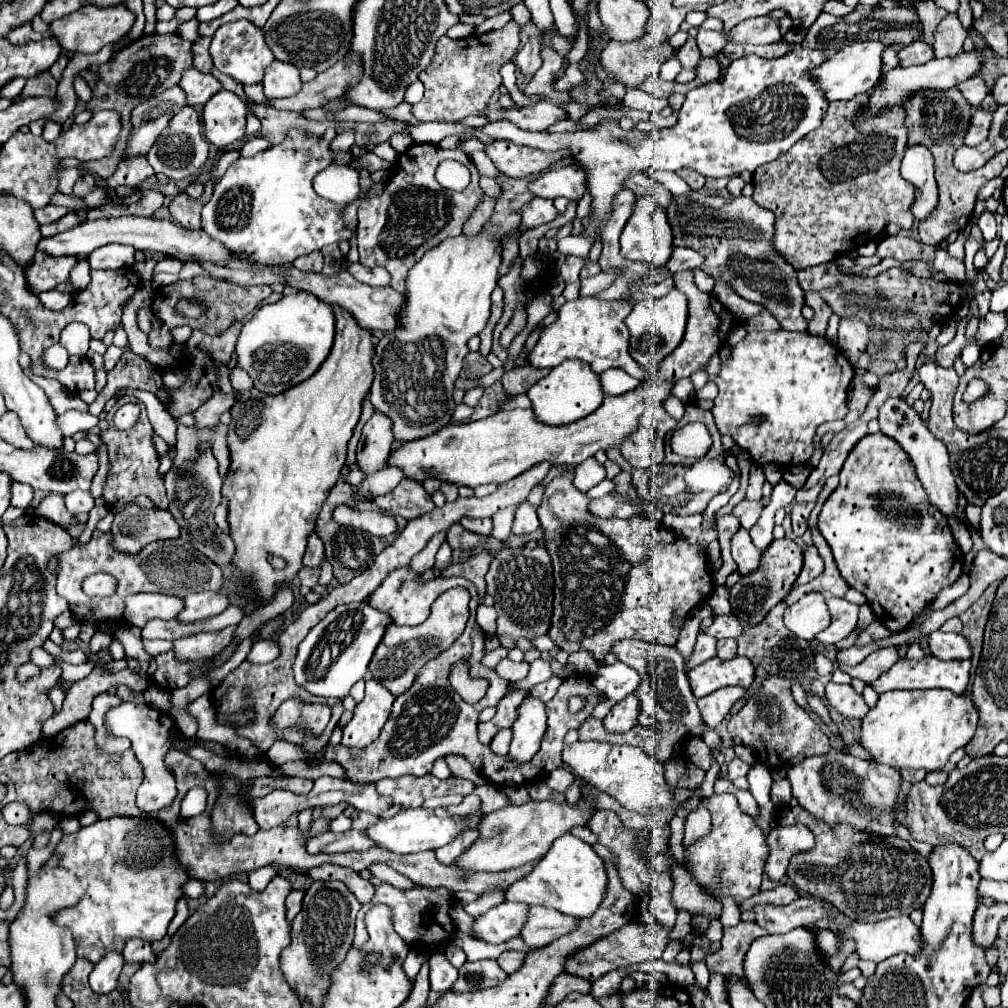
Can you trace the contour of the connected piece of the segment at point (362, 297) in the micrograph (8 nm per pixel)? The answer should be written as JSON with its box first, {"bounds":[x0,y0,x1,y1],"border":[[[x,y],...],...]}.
{"bounds":[285,268,403,330],"border":[[[289,268],[287,276],[285,276],[285,284],[317,296],[325,304],[339,306],[341,310],[349,312],[361,328],[391,330],[391,326],[395,326],[395,320],[393,320],[395,310],[399,306],[403,306],[403,294],[391,290],[389,286],[387,288],[373,288],[373,286],[367,286],[363,282],[357,282],[355,278],[351,278],[351,274],[347,274],[347,270],[339,270],[331,276],[325,276],[321,272],[315,274],[315,272],[303,272],[297,268]]]}

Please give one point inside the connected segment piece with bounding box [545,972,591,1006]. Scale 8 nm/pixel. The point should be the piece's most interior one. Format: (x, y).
(564, 984)

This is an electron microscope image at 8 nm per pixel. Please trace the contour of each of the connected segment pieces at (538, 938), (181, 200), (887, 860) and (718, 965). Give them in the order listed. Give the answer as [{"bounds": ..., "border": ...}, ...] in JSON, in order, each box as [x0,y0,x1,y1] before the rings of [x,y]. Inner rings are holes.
[{"bounds":[521,906,581,948],"border":[[[529,906],[527,922],[521,930],[521,936],[527,946],[543,948],[557,938],[573,932],[579,926],[581,918],[575,916],[565,916],[557,910],[545,908],[545,906]]]},{"bounds":[169,180,213,230],"border":[[[213,180],[205,184],[205,190],[199,198],[189,198],[185,192],[175,196],[169,204],[169,214],[175,222],[179,222],[183,228],[189,230],[199,230],[201,228],[201,208],[207,204],[207,200],[211,198],[213,192]]]},{"bounds":[777,806,933,922],"border":[[[801,806],[793,808],[793,812],[791,812],[791,808],[781,810],[777,814],[777,822],[785,824],[785,826],[803,824],[815,834],[815,846],[811,850],[805,850],[805,852],[801,852],[801,854],[797,854],[795,858],[789,860],[787,876],[795,884],[795,888],[805,892],[805,894],[811,894],[813,898],[829,902],[839,912],[847,914],[851,920],[875,922],[875,920],[883,920],[883,918],[889,918],[889,916],[909,916],[913,910],[923,908],[925,900],[931,894],[933,872],[931,872],[929,862],[917,850],[913,850],[907,840],[903,840],[899,836],[869,834],[869,832],[855,830],[849,824],[829,826],[823,820],[817,820],[815,816],[811,816]],[[843,860],[845,860],[845,868],[837,868]]]},{"bounds":[705,922,767,990],"border":[[[739,922],[739,924],[733,926],[733,928],[723,928],[721,948],[719,948],[717,952],[711,952],[711,954],[705,958],[705,964],[707,964],[707,968],[709,968],[711,974],[721,974],[721,976],[725,978],[725,988],[727,988],[727,990],[729,990],[729,978],[733,978],[733,976],[739,978],[745,986],[749,986],[747,980],[745,980],[745,972],[743,972],[743,958],[745,958],[745,954],[747,954],[747,950],[749,950],[751,942],[753,942],[755,938],[761,938],[761,936],[767,936],[767,932],[765,932],[761,926],[757,926],[755,922]]]}]

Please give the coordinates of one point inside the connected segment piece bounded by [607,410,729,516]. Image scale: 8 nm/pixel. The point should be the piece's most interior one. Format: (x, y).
(695, 480)

